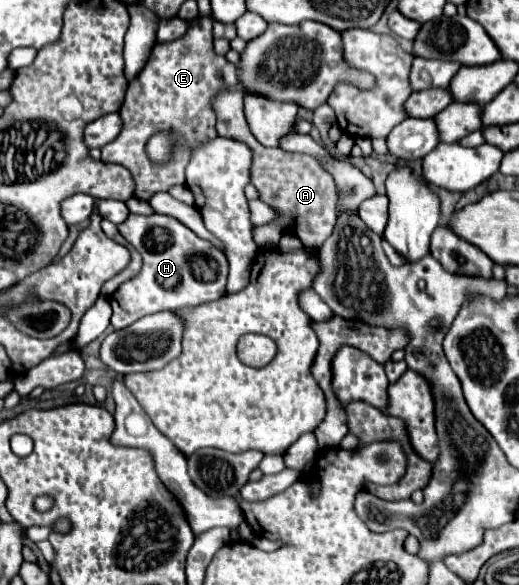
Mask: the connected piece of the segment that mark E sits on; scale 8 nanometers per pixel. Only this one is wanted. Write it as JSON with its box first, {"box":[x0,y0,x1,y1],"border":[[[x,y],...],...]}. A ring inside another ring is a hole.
{"box":[101,17,237,201],"border":[[[197,17],[185,37],[171,43],[155,43],[145,67],[129,81],[125,101],[119,109],[123,119],[121,135],[101,149],[101,159],[127,167],[135,179],[133,197],[149,201],[159,191],[169,191],[173,185],[185,183],[185,167],[191,153],[209,139],[217,137],[213,99],[221,89],[237,87],[237,67],[213,49],[213,19]],[[171,131],[175,137],[175,157],[165,165],[153,163],[147,157],[145,145],[151,135]]]}

